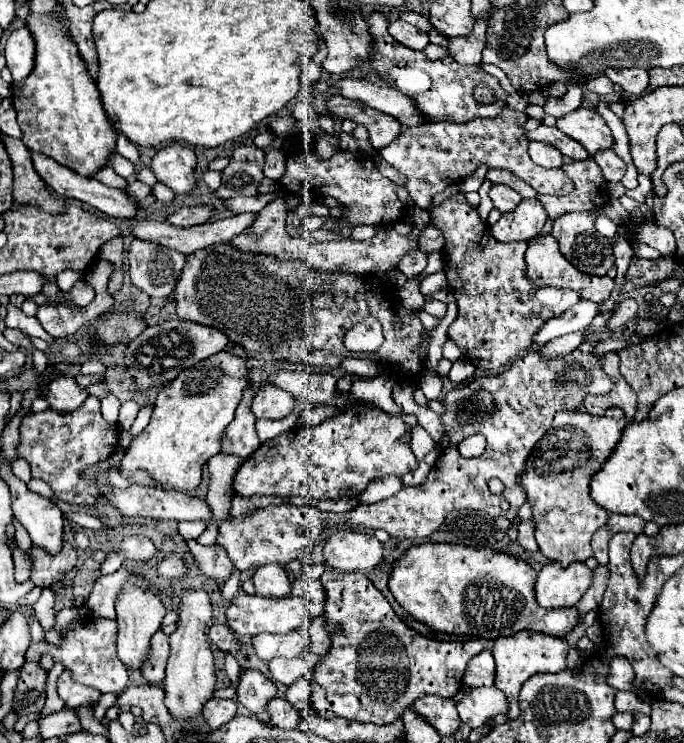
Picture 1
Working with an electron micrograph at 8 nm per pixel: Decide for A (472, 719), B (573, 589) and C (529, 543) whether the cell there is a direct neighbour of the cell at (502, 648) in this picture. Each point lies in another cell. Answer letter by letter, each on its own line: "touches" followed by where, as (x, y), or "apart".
A: touches (504, 694)
B: apart
C: apart

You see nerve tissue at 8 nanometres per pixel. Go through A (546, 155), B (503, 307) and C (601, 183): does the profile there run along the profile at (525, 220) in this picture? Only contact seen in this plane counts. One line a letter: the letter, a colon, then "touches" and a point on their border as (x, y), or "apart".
A: apart
B: touches (504, 241)
C: touches (543, 206)

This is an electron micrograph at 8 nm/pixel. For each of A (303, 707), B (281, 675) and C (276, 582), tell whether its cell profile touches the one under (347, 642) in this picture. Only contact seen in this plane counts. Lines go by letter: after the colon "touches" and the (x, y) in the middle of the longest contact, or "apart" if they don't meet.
A: touches (309, 695)
B: touches (318, 665)
C: apart

